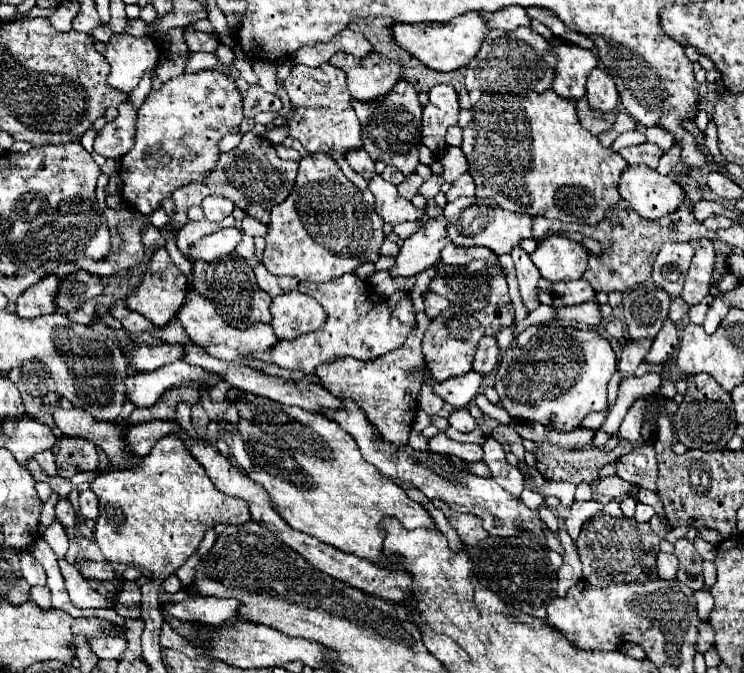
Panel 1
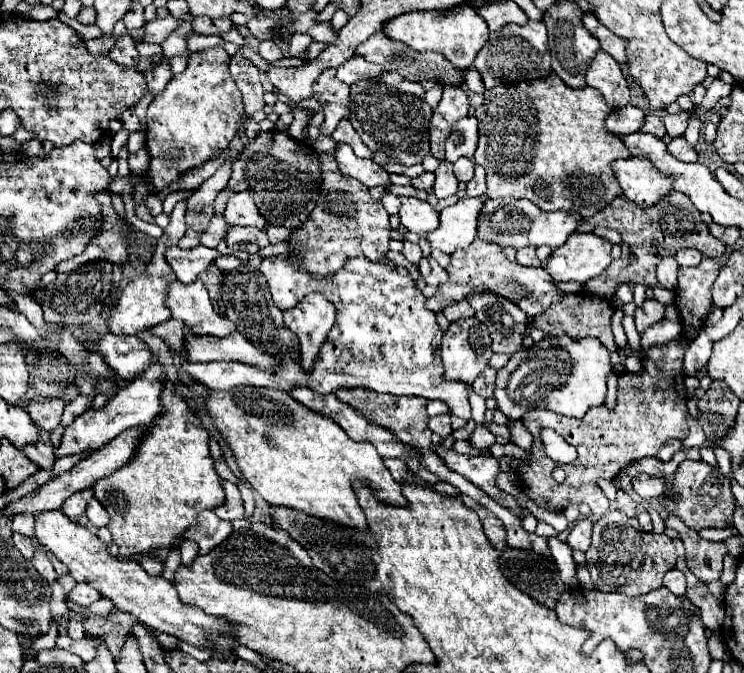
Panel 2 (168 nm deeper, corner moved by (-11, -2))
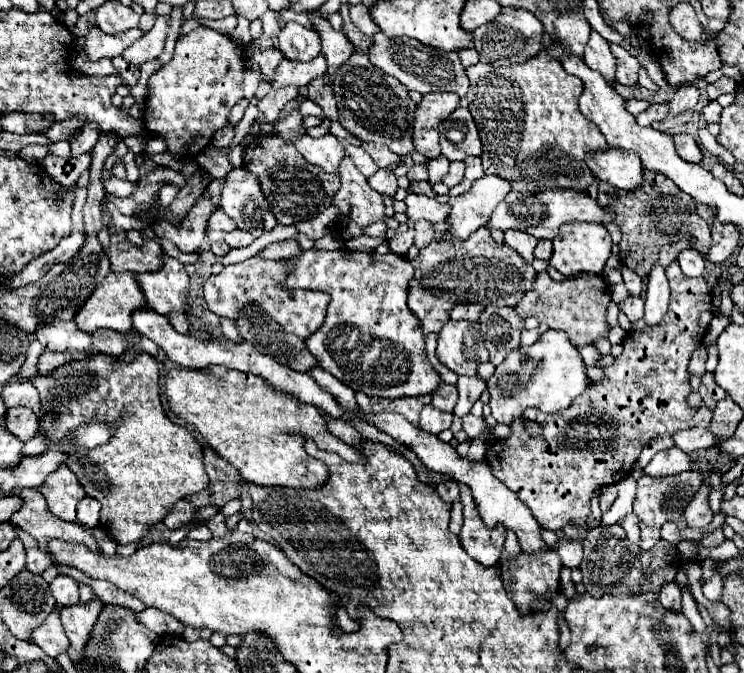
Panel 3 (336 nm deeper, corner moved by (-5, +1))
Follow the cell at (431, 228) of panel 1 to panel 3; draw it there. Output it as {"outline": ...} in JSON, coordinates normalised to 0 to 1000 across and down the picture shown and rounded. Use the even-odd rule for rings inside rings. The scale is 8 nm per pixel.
{"outline":[[[653,259],[634,273],[634,279],[613,294],[605,294],[608,318],[602,330],[608,333],[605,345],[616,354],[629,354],[645,336],[653,336],[664,309],[680,294],[688,270],[664,259]]]}

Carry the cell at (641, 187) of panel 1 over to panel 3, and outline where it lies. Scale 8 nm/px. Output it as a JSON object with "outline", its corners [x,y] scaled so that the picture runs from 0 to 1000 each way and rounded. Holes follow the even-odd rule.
{"outline":[[[817,217],[815,223],[796,226],[788,232],[788,244],[801,264],[836,282],[852,282],[866,267],[858,229],[841,226],[836,220]]]}

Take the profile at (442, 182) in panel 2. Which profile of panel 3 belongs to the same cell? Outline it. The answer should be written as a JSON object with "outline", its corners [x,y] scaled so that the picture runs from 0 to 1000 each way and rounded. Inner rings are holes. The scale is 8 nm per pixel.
{"outline":[[[589,232],[583,238],[575,238],[575,256],[578,256],[578,273],[594,270],[594,264],[602,256],[602,235],[599,232]]]}

